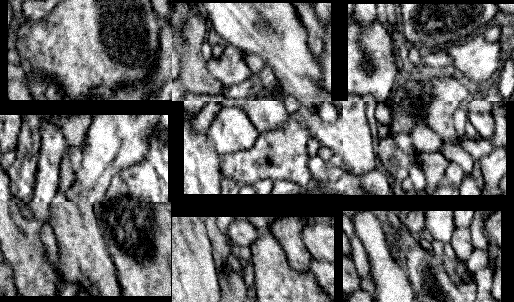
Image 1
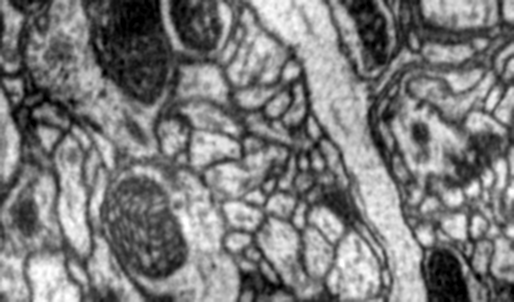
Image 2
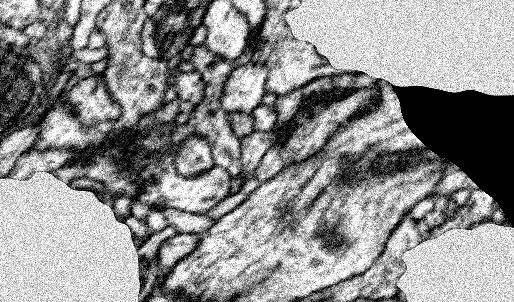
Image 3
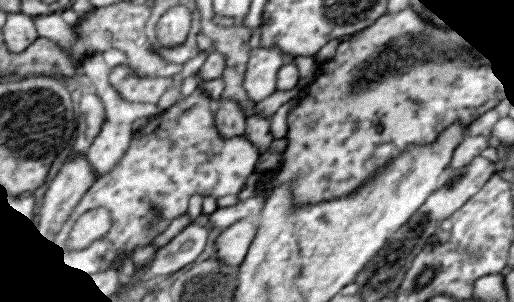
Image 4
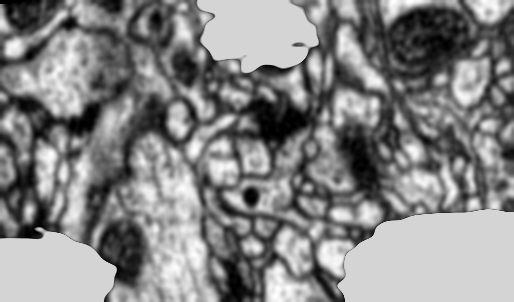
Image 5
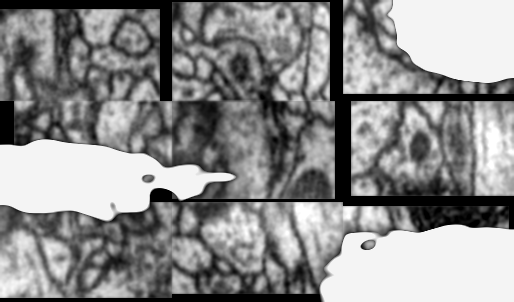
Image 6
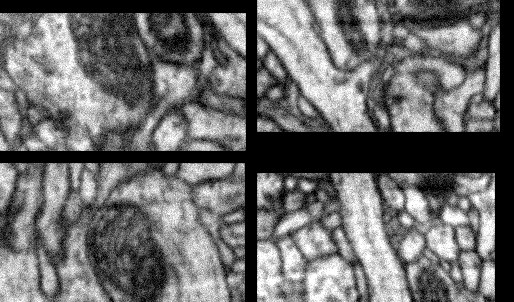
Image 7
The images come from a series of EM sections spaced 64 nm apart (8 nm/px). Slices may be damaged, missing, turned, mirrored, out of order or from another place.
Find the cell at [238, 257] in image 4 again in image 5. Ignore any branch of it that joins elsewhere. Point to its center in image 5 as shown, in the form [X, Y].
[180, 121]

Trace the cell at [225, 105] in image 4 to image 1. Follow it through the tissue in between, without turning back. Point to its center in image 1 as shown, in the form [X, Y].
[269, 113]

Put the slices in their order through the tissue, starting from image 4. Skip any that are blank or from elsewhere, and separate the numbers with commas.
4, 6, 3, 5, 1, 7, 2

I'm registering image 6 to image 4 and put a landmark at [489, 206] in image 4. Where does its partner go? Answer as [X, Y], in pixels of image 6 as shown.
[246, 246]

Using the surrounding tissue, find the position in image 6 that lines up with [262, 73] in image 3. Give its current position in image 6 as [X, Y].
[328, 120]

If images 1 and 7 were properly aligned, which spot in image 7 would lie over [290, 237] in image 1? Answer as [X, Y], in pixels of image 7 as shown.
[287, 244]

